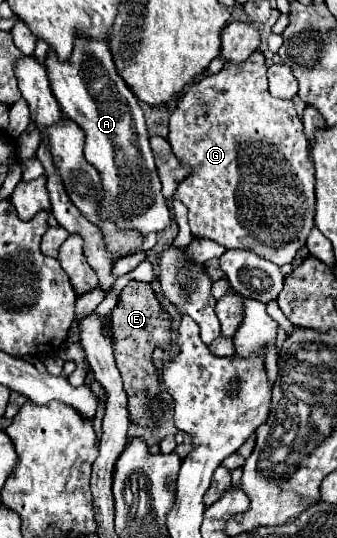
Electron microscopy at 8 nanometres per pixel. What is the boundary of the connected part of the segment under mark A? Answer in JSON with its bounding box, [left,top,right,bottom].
[46,37,172,235]

